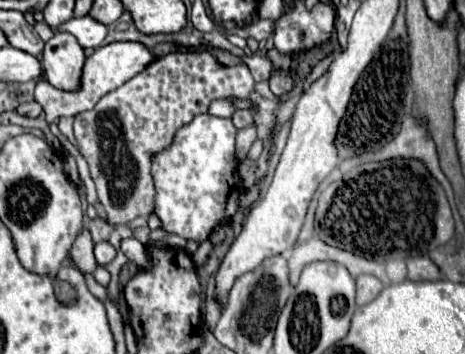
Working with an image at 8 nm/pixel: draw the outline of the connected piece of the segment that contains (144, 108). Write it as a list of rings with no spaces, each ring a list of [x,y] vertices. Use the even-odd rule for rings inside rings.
[[[208,51],[198,53],[170,53],[154,63],[150,63],[142,73],[126,81],[122,87],[104,95],[92,111],[80,113],[74,119],[74,135],[78,141],[78,149],[88,161],[90,175],[96,183],[98,199],[106,209],[106,217],[110,225],[126,225],[140,215],[152,213],[154,201],[154,183],[150,177],[150,157],[156,151],[166,149],[172,143],[172,137],[178,127],[186,125],[198,113],[206,113],[208,105],[214,99],[246,99],[252,93],[254,79],[246,65],[224,67],[220,65]]]

